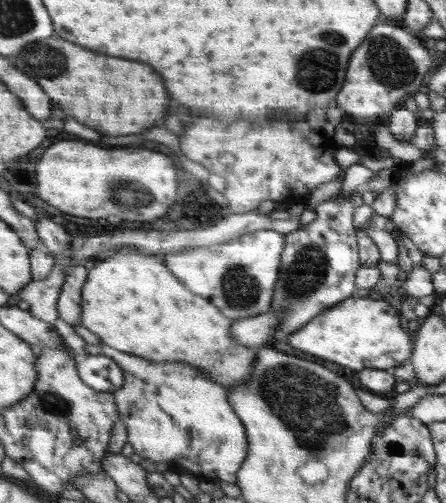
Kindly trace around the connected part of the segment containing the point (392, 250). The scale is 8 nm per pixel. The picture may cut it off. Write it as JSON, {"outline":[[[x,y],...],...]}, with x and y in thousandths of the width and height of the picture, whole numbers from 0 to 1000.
{"outline":[[[836,425],[825,439],[830,439],[832,447],[821,463],[825,463],[834,481],[848,491],[854,517],[890,523],[895,497],[888,469],[901,473],[901,461],[883,451],[886,445],[874,433],[868,435]]]}

